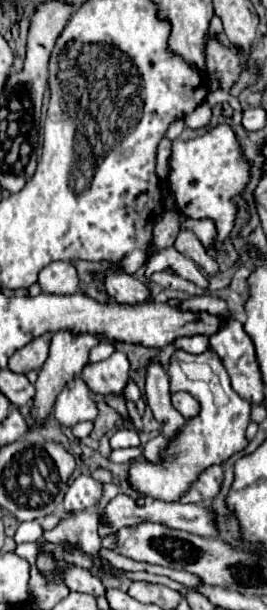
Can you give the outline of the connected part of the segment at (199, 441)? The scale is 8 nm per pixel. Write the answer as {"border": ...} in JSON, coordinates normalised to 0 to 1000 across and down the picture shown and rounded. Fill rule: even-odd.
{"border":[[[663,575],[625,602],[633,618],[640,618],[640,646],[670,641],[715,644],[745,657],[745,677],[715,687],[693,690],[693,697],[633,720],[618,730],[596,759],[566,759],[543,752],[506,752],[483,766],[483,795],[536,815],[655,825],[670,821],[723,792],[738,792],[745,779],[798,766],[828,762],[880,743],[910,739],[925,733],[918,720],[918,703],[933,697],[933,657],[895,651],[865,628],[858,615],[820,595],[820,585],[798,575],[768,575],[753,582],[715,582],[700,575]],[[685,598],[783,598],[790,602],[790,618],[783,621],[715,621],[685,608]]]}

